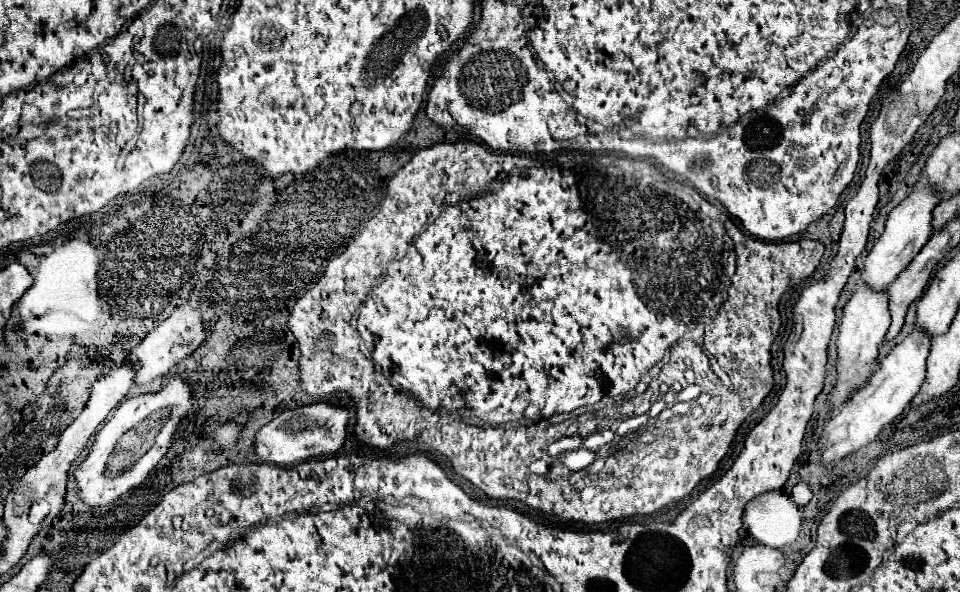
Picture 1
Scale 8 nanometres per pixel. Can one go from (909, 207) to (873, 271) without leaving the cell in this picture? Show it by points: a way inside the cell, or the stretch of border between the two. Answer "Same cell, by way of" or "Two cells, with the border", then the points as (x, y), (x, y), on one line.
Same cell, by way of (895, 239)

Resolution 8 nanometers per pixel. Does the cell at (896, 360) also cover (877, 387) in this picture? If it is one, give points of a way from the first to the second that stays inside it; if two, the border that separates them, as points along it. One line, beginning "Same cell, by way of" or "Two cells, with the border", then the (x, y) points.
Same cell, by way of (876, 385)

